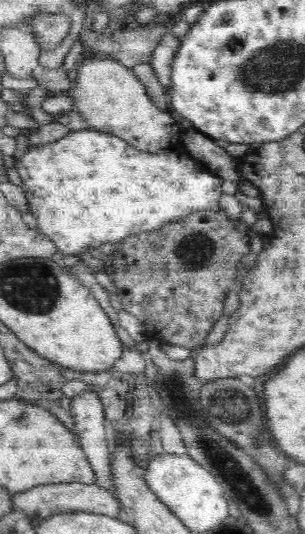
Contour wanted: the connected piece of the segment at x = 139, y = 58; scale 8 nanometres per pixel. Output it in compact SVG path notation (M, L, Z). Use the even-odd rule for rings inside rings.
M183 17L172 19L169 24L151 28L141 26L132 31L118 31L107 34L95 32L94 30L84 30L83 27L79 30L78 41L83 43L83 49L89 50L100 56L110 56L111 59L118 61L121 65L128 68L134 68L139 64L148 64L151 61L153 49L159 45L164 34L172 33L173 36L182 39L184 35L190 30L189 24Z

